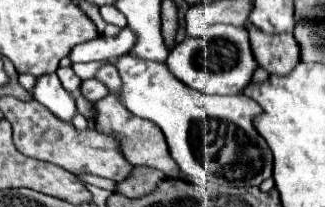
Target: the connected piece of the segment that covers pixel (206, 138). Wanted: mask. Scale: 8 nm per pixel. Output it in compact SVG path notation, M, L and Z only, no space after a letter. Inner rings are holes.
M131 54L121 56L115 62L115 68L121 76L121 94L119 100L121 104L131 112L137 114L139 118L151 120L153 124L157 124L169 144L169 152L173 156L173 160L177 162L177 166L183 168L183 162L193 162L191 154L195 156L197 162L201 162L207 172L209 172L209 182L219 184L219 186L231 186L231 188L239 188L239 186L259 186L263 180L271 178L273 174L273 156L271 150L267 146L267 142L259 136L259 132L253 128L253 118L257 114L261 114L261 106L253 100L247 98L243 94L235 94L235 96L209 96L203 92L197 92L185 84L181 84L169 70L165 64L155 64L153 60L141 60L135 58Z

